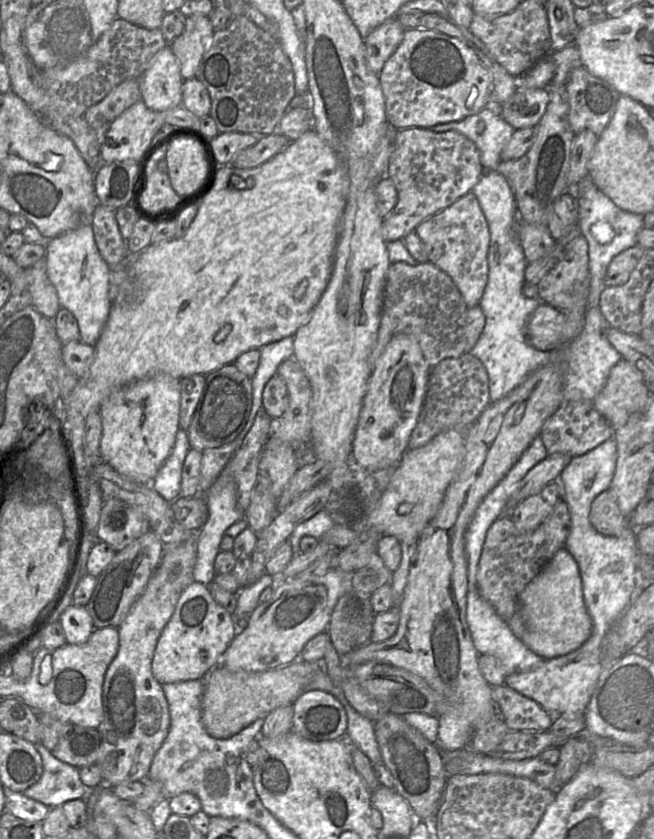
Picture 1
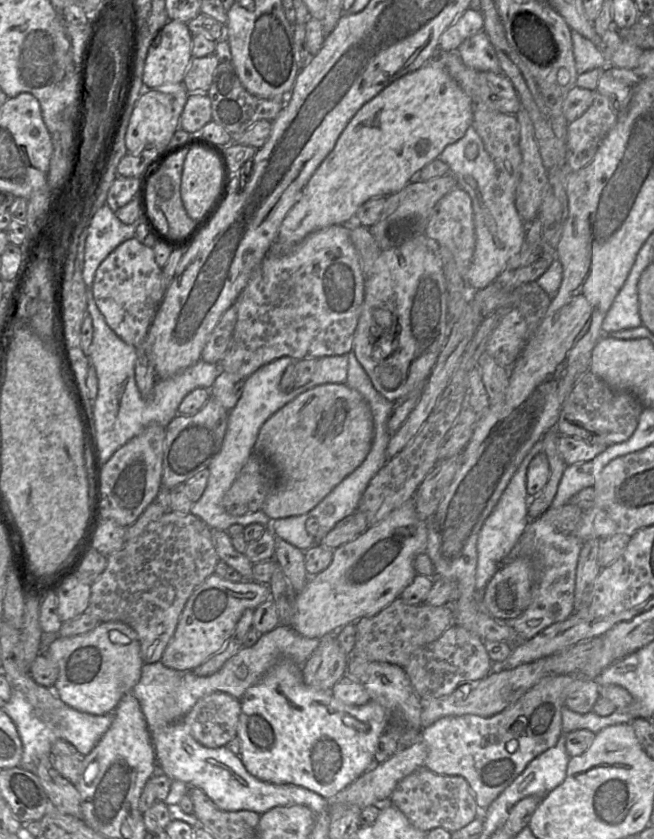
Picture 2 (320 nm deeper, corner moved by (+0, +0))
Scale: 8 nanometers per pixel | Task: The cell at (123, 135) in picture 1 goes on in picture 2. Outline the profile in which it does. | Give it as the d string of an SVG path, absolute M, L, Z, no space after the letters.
M146 88L133 109L127 131L125 144L128 153L139 153L144 149L159 149L168 146L174 133L179 128L180 116L187 102L189 93L179 89L173 93L164 93Z

